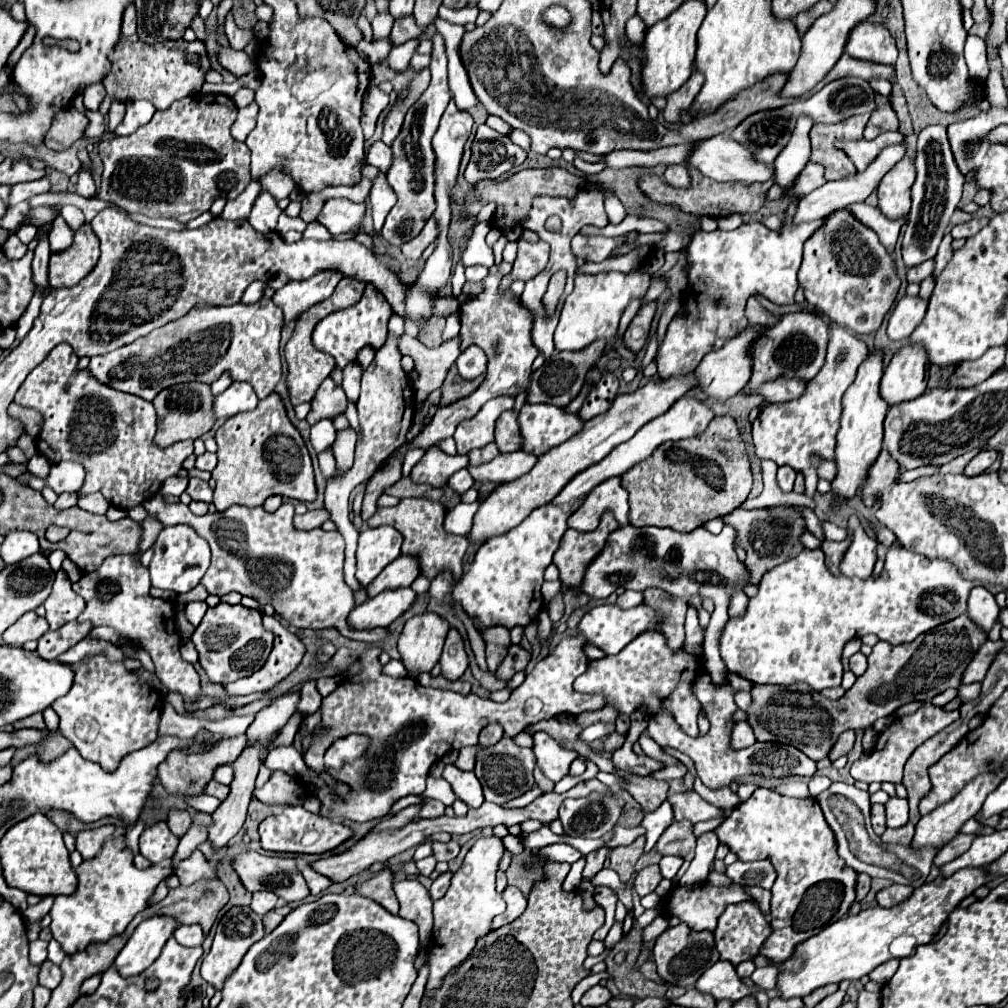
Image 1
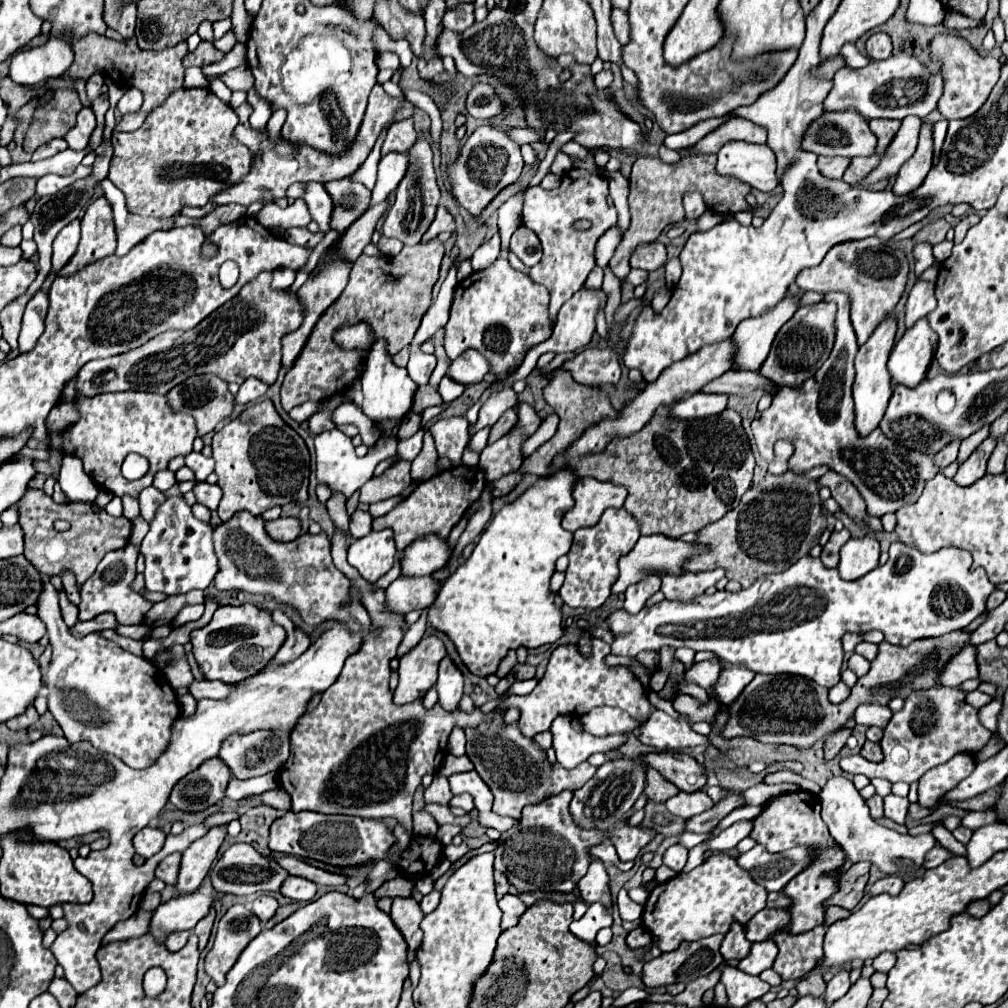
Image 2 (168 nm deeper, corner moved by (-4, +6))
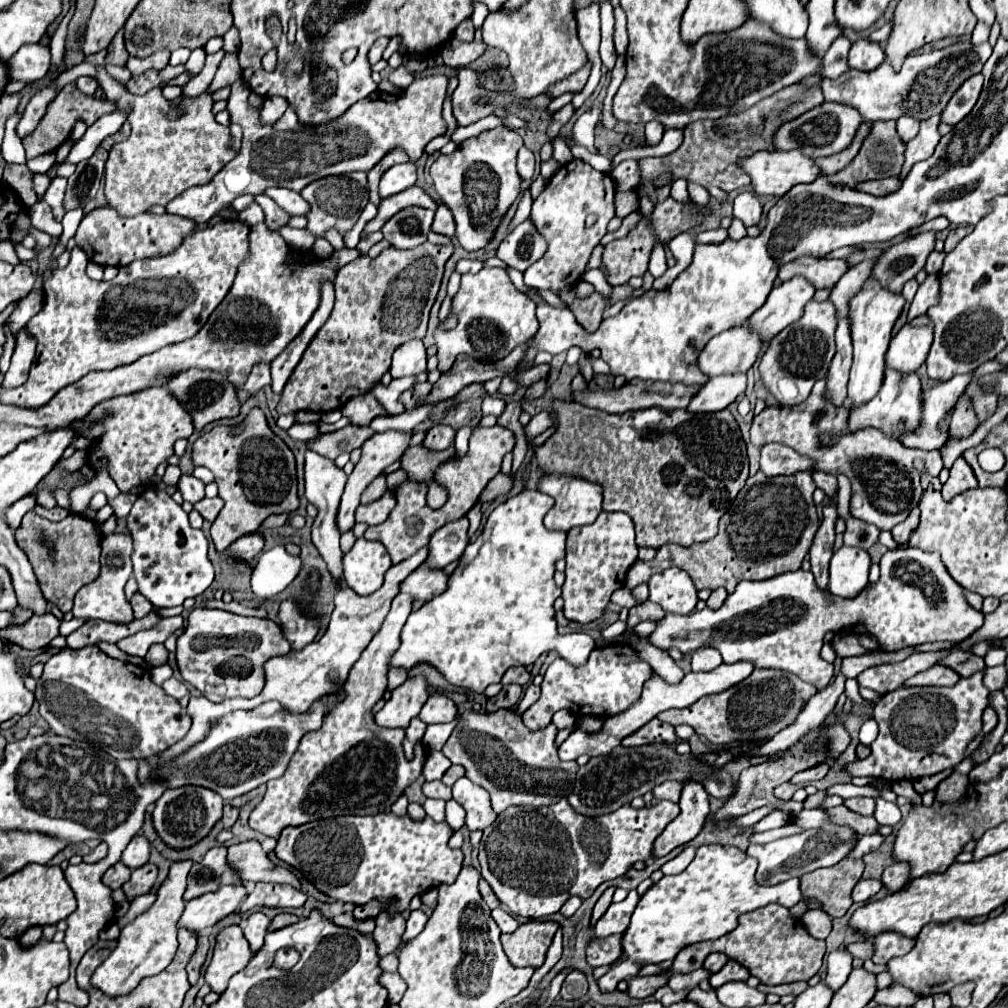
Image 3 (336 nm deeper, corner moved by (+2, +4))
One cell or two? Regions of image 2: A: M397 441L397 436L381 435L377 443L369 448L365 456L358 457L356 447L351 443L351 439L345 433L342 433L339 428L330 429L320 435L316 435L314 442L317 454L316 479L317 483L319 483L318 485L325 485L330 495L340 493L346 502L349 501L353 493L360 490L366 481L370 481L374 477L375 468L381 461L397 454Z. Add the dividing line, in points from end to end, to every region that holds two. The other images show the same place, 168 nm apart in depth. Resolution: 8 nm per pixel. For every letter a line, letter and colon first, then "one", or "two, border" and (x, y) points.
A: one

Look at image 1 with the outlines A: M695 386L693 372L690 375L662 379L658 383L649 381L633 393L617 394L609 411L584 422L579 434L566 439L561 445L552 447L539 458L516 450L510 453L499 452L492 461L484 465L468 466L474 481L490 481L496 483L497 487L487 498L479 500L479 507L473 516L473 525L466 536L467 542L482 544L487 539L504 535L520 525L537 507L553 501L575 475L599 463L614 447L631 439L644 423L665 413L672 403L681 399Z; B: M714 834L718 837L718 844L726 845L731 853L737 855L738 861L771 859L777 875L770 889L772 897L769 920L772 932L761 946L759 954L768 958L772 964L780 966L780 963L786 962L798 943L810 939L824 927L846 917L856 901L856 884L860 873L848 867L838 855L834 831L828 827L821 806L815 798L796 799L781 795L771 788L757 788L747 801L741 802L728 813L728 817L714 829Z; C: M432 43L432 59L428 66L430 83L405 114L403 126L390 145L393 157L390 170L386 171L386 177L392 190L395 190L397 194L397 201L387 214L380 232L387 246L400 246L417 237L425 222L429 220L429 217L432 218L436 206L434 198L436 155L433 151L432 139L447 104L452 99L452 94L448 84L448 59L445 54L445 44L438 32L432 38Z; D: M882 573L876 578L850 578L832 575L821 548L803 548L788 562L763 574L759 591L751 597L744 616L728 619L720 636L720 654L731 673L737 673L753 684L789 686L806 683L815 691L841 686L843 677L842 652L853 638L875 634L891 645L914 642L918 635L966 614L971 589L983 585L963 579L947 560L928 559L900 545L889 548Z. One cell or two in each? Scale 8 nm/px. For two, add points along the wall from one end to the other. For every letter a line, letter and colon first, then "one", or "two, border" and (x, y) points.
A: two, border (538, 458), (533, 466), (523, 474), (497, 484)
B: one
C: one
D: one

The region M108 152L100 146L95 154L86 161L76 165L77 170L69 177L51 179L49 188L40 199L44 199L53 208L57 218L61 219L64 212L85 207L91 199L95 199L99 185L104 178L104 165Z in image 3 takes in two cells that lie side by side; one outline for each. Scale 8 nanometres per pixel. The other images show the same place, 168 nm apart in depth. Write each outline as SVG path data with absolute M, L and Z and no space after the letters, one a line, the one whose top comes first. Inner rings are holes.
M100 146L95 154L86 161L76 165L77 170L69 177L62 208L64 212L85 207L91 199L95 199L99 185L104 178L104 165L108 152Z
M56 176L54 179L51 179L49 188L46 188L45 194L40 198L44 199L48 205L53 208L53 212L59 219L61 219L64 215L62 200L64 200L66 187L69 185L68 183L69 182L67 178Z

